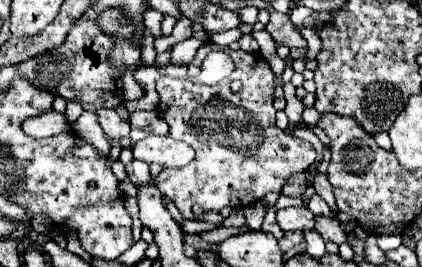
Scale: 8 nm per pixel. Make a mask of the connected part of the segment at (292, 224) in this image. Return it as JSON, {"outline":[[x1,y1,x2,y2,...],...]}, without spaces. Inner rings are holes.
{"outline":[[283,208,277,210,277,224,281,230,311,230,315,226,315,214,307,208]]}

